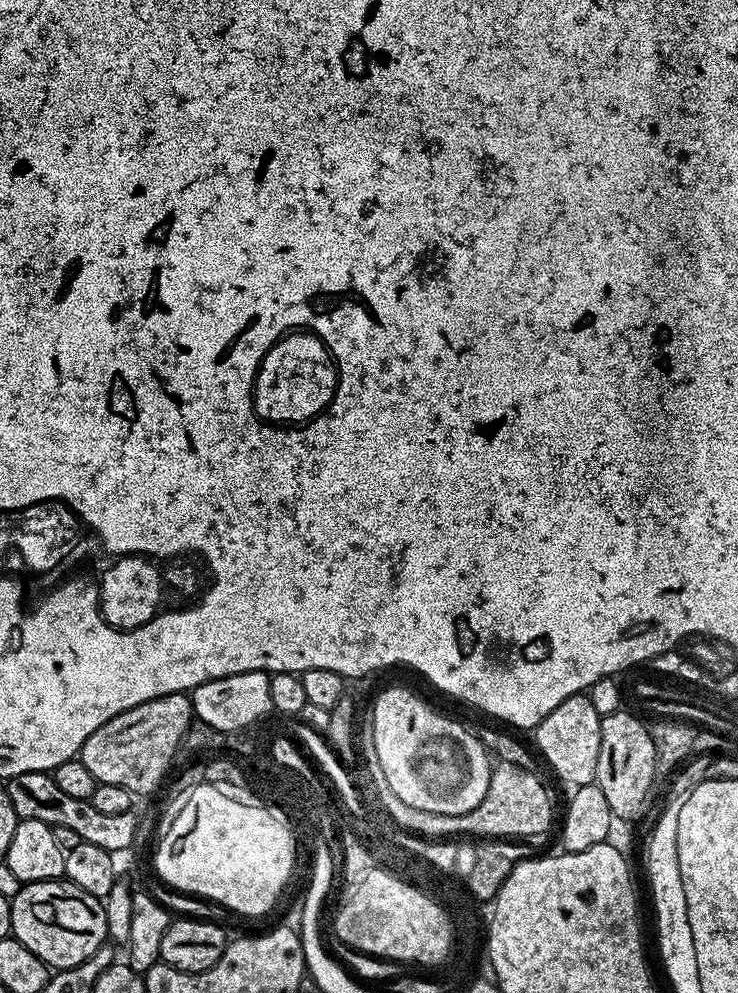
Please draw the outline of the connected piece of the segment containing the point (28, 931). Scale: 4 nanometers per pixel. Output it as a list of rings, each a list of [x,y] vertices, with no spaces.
[[[67,879],[43,880],[21,887],[21,890],[12,902],[12,935],[26,950],[34,950],[42,962],[48,964],[49,969],[59,970],[62,968],[73,968],[86,958],[93,956],[99,948],[105,947],[109,939],[107,932],[106,910],[101,897],[94,894],[86,894],[78,886],[68,883]]]

